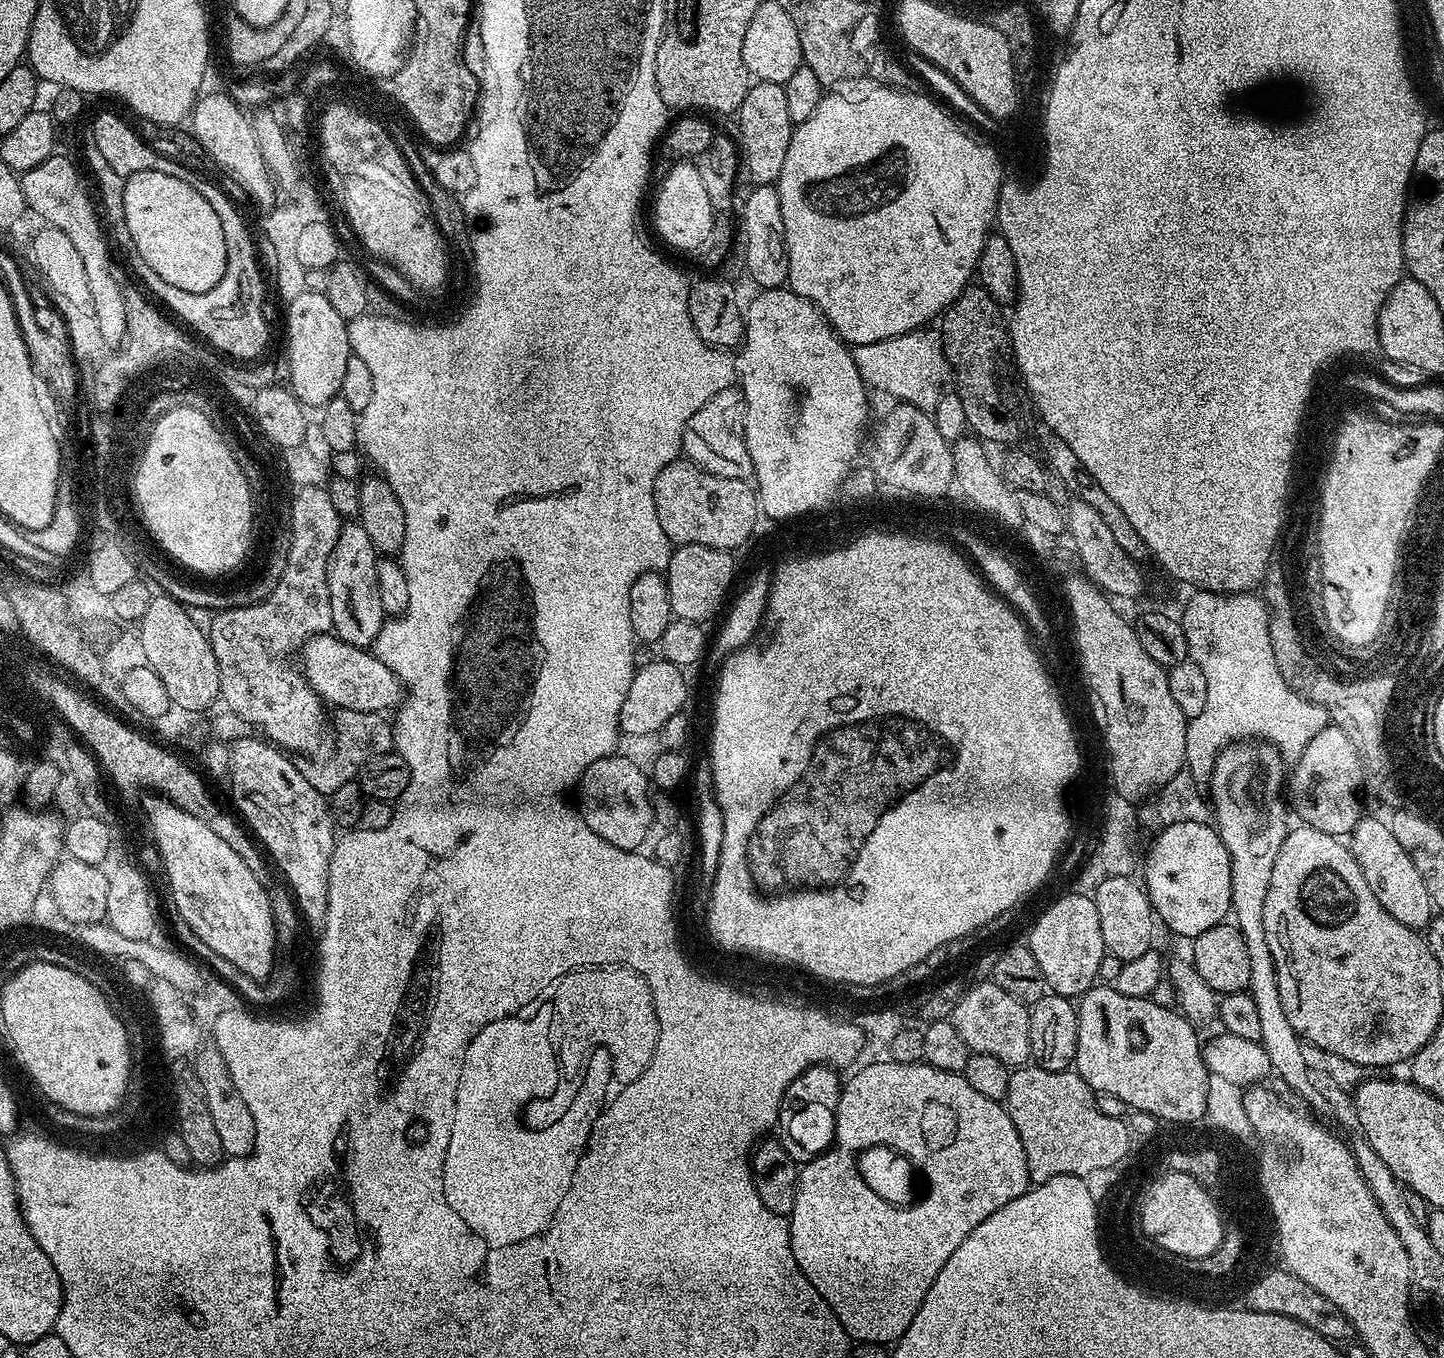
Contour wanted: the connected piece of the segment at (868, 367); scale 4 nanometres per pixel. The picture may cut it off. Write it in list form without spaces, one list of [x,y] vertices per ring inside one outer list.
[[[916,329],[894,339],[855,345],[851,353],[859,376],[871,389],[876,388],[892,396],[895,401],[912,404],[927,412],[934,411],[939,404],[948,367],[937,329]]]

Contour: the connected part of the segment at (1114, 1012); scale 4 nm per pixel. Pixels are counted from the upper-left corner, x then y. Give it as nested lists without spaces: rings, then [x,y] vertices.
[[[1093,986],[1079,997],[1076,1021],[1078,1042],[1074,1068],[1093,1093],[1114,1094],[1114,1098],[1122,1098],[1129,1109],[1154,1114],[1165,1125],[1192,1124],[1205,1119],[1210,1073],[1204,1064],[1202,1040],[1196,1037],[1193,1021],[1187,1016],[1156,1006],[1151,998],[1130,998],[1114,986]]]

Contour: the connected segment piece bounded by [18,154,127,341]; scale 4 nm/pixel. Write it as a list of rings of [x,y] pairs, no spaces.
[[[54,154],[46,158],[46,162],[34,166],[34,170],[23,173],[19,177],[19,195],[24,195],[25,202],[44,219],[41,221],[47,227],[62,230],[62,234],[70,238],[74,250],[78,250],[78,258],[82,258],[83,268],[86,269],[86,283],[90,286],[90,295],[95,297],[97,315],[100,317],[100,327],[104,336],[111,340],[123,341],[127,334],[127,323],[123,316],[123,303],[119,293],[122,284],[112,273],[113,249],[110,247],[101,213],[93,197],[92,200],[88,197],[88,192],[80,181],[79,170],[66,157],[60,155]]]

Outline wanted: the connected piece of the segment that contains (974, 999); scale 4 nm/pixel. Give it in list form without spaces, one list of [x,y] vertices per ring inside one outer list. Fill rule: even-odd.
[[[984,987],[976,989],[967,1000],[957,1008],[957,1028],[964,1033],[968,1040],[969,1053],[990,1054],[990,1058],[998,1058],[998,1062],[1009,1066],[1024,1066],[1029,1063],[1030,1022],[1028,1008],[1014,994],[1005,995],[999,989]]]

